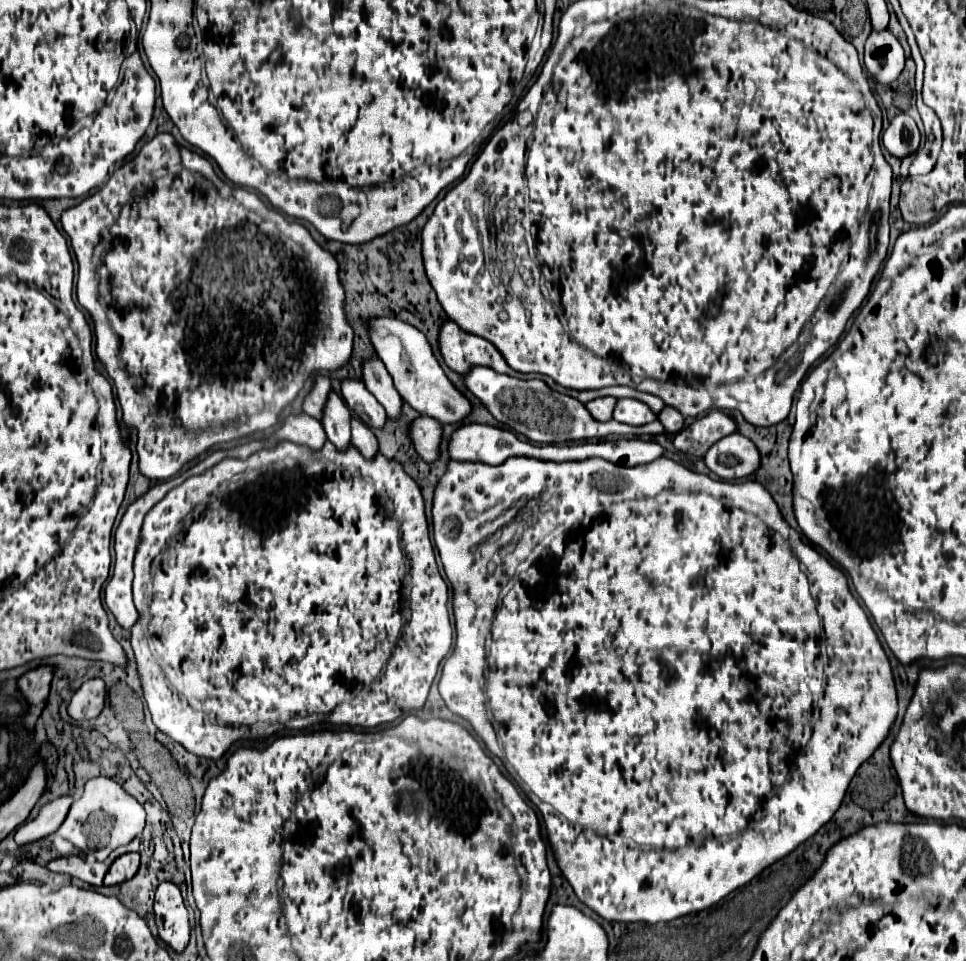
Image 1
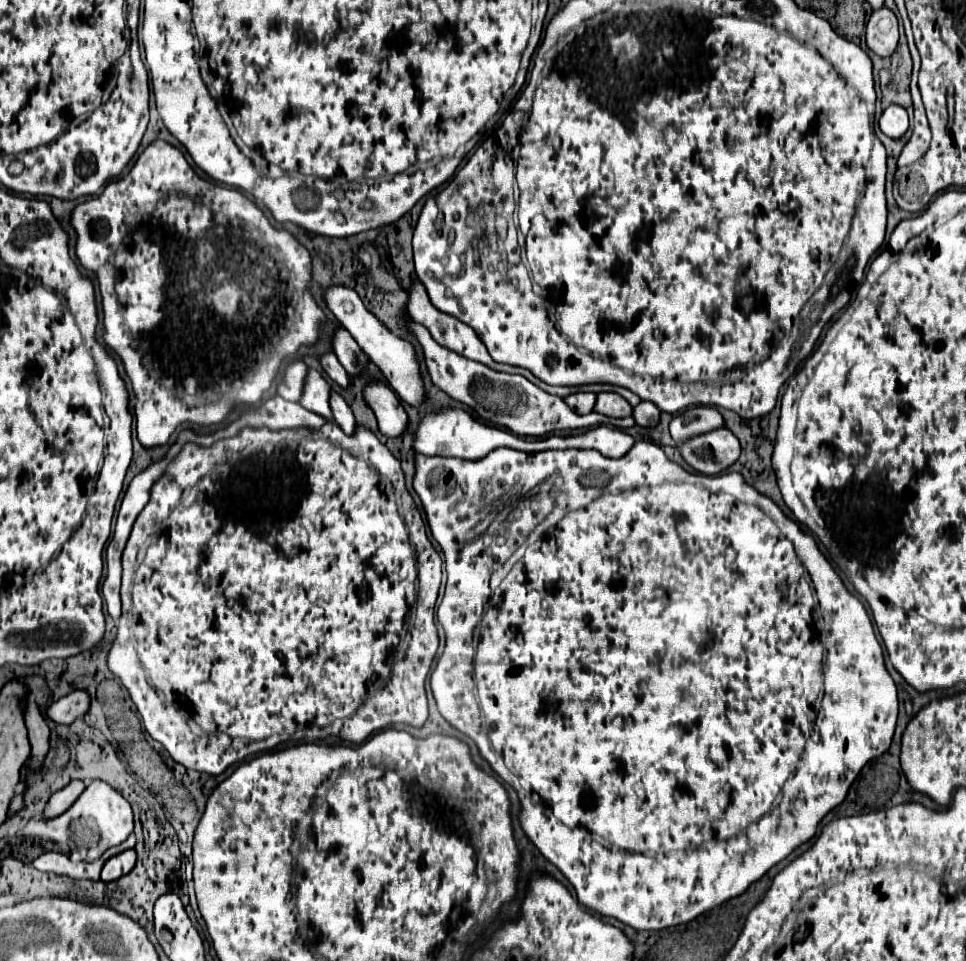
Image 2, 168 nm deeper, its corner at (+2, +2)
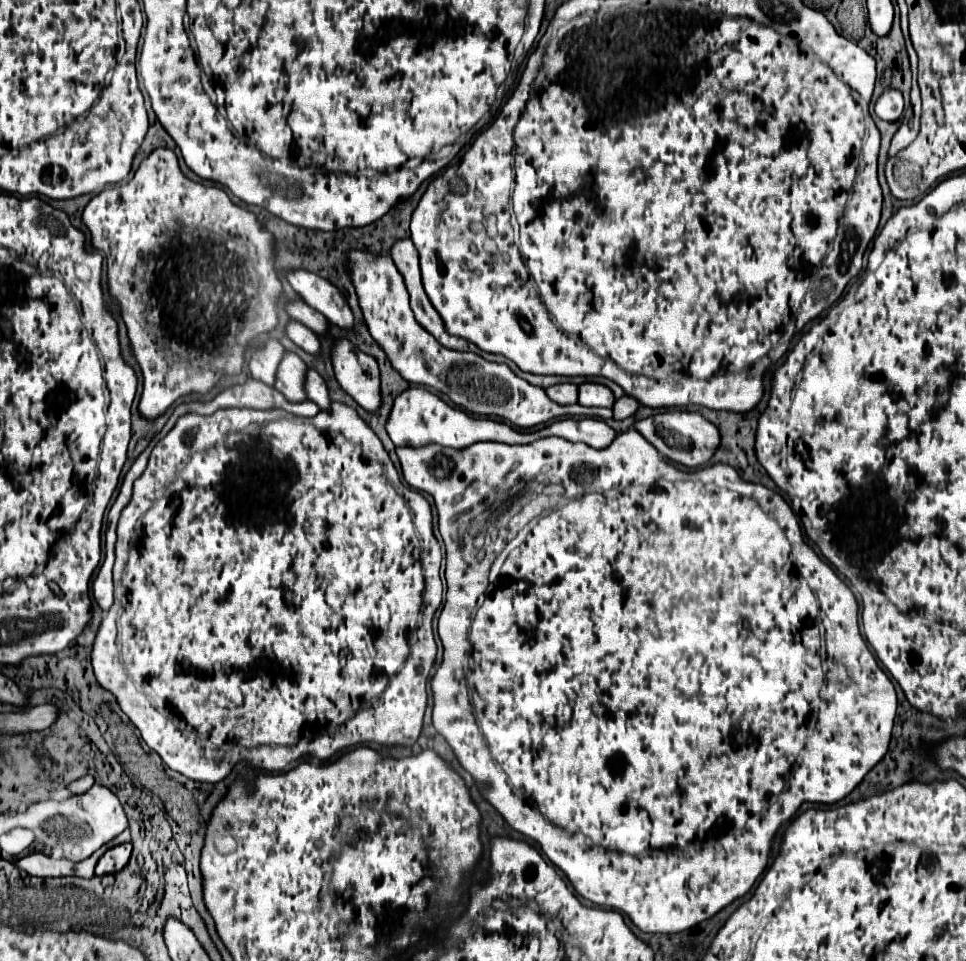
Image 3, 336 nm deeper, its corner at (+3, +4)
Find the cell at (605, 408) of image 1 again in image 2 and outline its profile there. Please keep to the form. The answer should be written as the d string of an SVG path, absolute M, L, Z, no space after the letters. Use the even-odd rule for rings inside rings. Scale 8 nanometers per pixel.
M576 392L576 394L570 394L564 398L564 402L578 414L586 414L586 412L592 412L594 408L594 394L590 392Z

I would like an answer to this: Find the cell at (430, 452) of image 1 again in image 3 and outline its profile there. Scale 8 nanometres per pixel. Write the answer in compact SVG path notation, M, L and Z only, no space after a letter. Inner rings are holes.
M339 340L333 348L333 368L337 382L341 388L367 412L377 412L381 408L381 380L379 380L379 368L375 358L363 354L357 350L349 340Z

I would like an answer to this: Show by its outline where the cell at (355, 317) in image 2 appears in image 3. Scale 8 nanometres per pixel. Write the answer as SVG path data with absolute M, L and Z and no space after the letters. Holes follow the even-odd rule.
M295 270L287 274L287 280L291 282L293 290L299 292L311 308L327 316L331 324L337 324L339 328L345 328L345 330L355 328L353 312L345 296L329 280L307 270Z

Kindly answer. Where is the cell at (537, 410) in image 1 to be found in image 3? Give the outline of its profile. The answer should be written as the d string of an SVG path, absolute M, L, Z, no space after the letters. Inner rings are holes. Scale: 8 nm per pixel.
M349 252L349 270L371 336L381 344L393 368L405 380L447 394L457 406L471 414L501 418L517 428L533 428L565 416L589 416L599 420L613 418L609 408L585 408L581 404L561 406L553 402L543 388L531 386L527 380L519 378L507 364L487 362L479 354L457 352L441 346L425 328L417 324L409 308L407 288L391 256L373 258L363 252Z

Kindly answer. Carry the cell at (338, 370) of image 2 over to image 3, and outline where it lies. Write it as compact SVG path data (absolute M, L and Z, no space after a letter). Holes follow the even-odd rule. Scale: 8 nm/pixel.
M291 322L287 326L287 336L297 344L301 346L305 352L313 354L313 356L319 356L321 354L321 340L315 332L311 332L307 326L303 326L301 322Z

